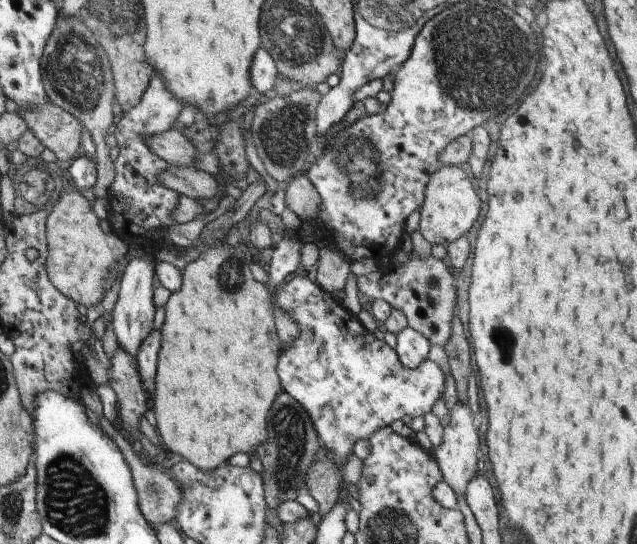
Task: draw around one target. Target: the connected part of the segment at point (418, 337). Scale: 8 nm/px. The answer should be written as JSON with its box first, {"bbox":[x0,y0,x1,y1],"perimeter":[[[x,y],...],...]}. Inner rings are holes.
{"bbox":[396,326,433,369],"perimeter":[[[408,326],[396,337],[396,350],[404,366],[410,369],[418,369],[429,358],[433,346],[426,335]]]}

